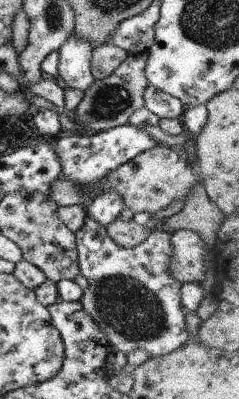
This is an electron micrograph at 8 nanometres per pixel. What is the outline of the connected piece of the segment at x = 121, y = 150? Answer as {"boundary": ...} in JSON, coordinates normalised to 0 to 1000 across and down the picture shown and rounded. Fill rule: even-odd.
{"boundary":[[[536,306],[418,333],[264,333],[226,351],[226,378],[259,416],[255,441],[331,469],[381,474],[485,421],[649,363],[657,356],[628,336]]]}

